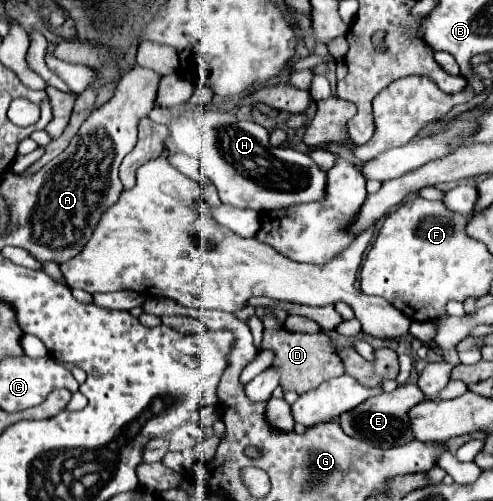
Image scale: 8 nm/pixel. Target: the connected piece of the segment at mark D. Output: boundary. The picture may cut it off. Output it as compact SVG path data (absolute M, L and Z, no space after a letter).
M266 316L264 318L264 340L262 340L262 350L268 350L272 348L276 352L276 358L274 358L274 366L280 370L280 386L284 392L298 392L298 394L304 394L308 390L314 390L318 388L322 382L334 378L334 376L340 376L344 374L344 366L340 362L340 358L336 356L336 350L332 348L330 344L330 338L324 336L324 334L288 334L284 332L282 328L274 328L274 318L272 316Z

